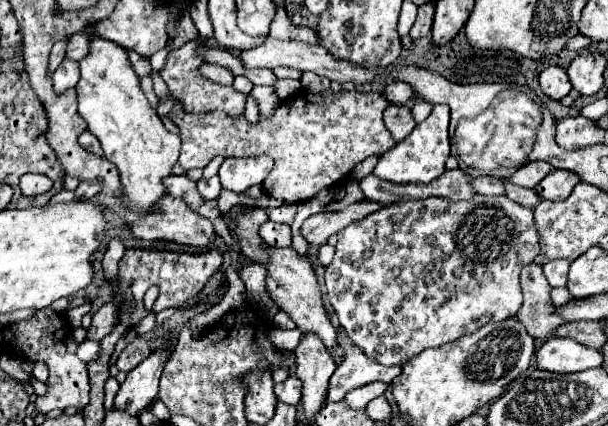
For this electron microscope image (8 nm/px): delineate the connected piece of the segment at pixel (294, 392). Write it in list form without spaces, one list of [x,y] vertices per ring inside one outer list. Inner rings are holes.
[[[290,374],[288,380],[274,386],[274,392],[280,402],[290,404],[290,406],[298,406],[300,398],[302,398],[302,382],[298,380],[296,374]]]

